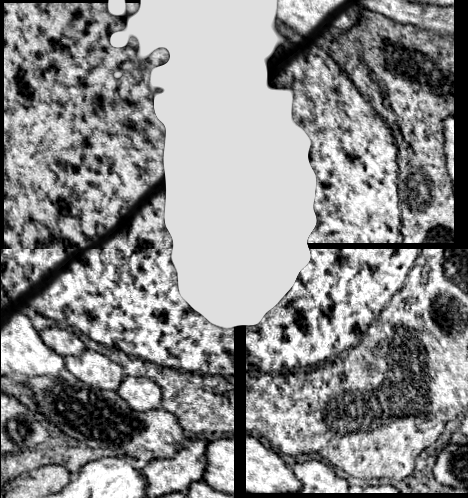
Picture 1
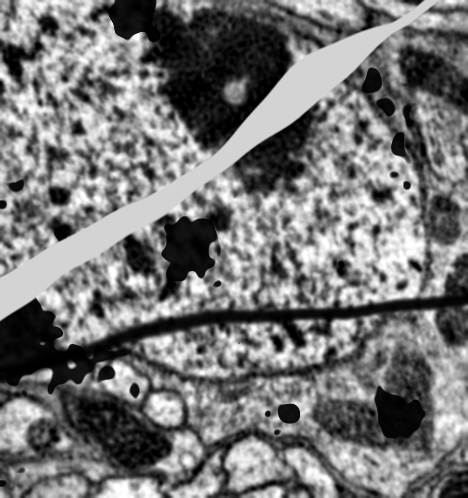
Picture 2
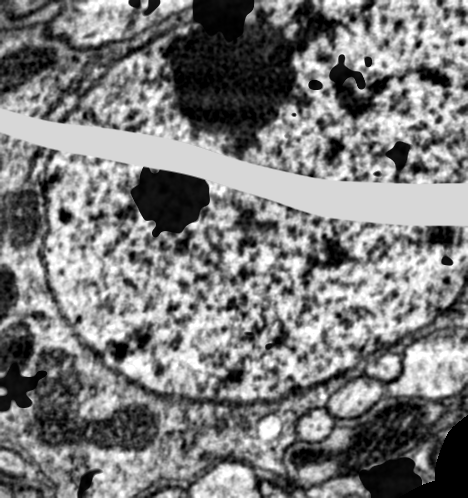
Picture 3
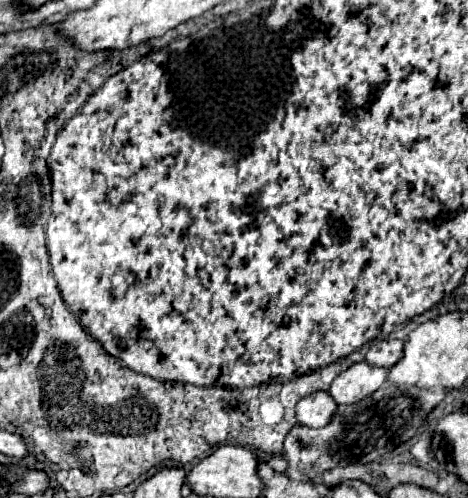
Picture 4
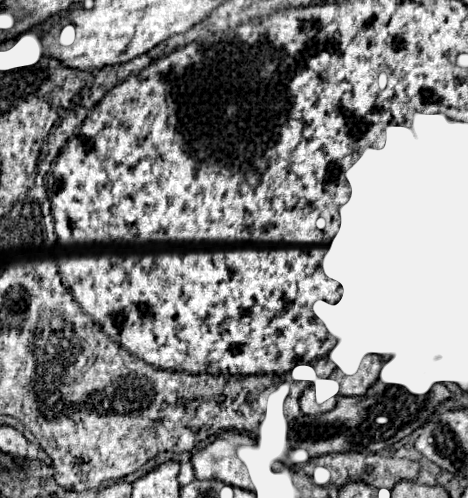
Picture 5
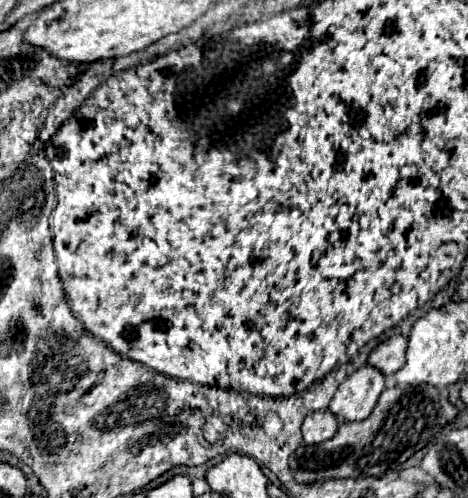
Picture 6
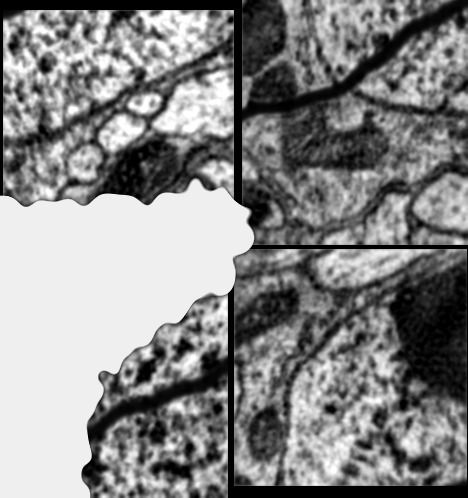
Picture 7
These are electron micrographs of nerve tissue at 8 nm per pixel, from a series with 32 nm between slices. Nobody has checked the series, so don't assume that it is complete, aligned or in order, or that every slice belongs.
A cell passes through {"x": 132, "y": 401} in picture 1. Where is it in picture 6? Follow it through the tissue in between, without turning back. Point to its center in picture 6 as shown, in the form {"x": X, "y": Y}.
{"x": 319, "y": 427}

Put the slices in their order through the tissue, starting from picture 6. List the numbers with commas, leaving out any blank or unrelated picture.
6, 5, 3, 4, 7, 1, 2

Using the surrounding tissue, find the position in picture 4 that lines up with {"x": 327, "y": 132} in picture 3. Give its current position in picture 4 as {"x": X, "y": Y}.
{"x": 325, "y": 141}

